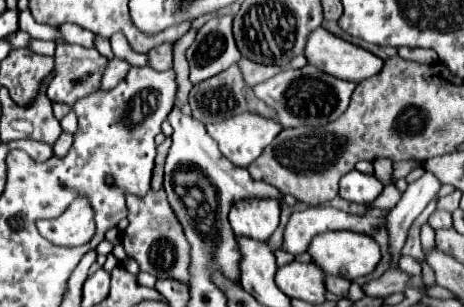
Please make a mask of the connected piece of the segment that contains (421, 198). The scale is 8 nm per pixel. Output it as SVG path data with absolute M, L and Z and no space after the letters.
M425 171L423 177L419 177L415 183L407 187L401 201L389 211L387 215L387 231L389 231L389 243L393 251L393 265L397 263L401 255L401 247L407 237L407 229L415 221L415 217L427 207L429 201L433 201L441 189L441 181L435 173Z

